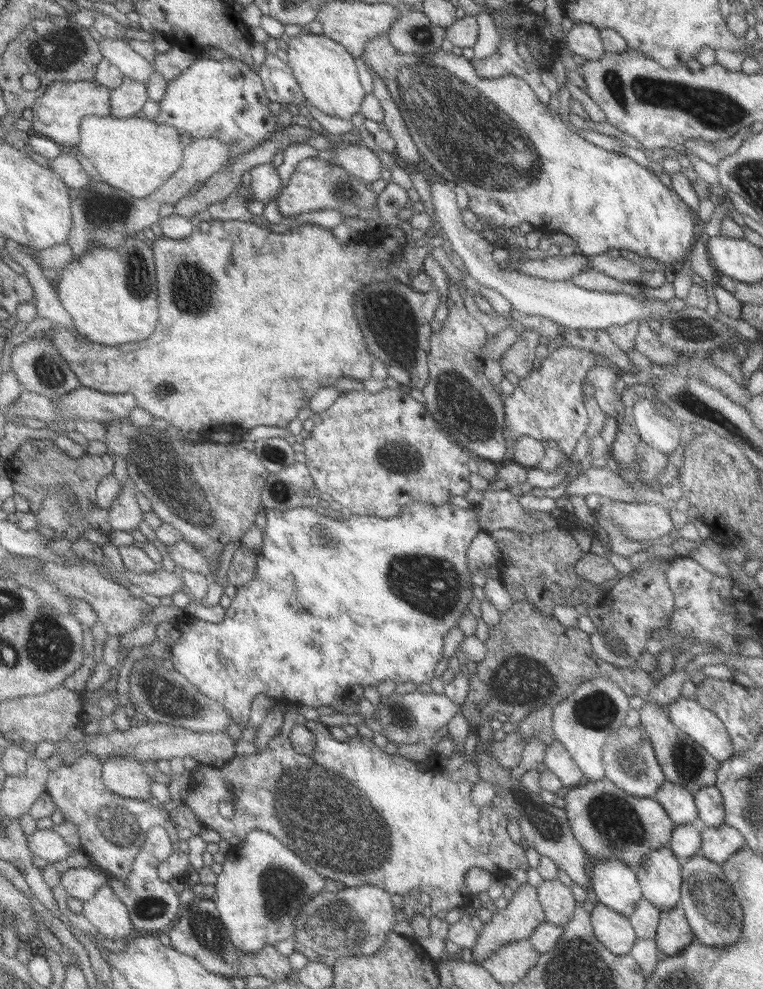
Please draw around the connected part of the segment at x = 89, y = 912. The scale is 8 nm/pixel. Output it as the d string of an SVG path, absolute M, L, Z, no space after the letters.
M108 884L83 906L81 913L97 929L100 936L114 941L119 938L129 940L135 935L136 930L129 908L115 895Z

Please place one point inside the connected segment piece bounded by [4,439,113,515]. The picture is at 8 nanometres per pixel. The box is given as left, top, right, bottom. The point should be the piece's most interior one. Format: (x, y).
(39, 465)

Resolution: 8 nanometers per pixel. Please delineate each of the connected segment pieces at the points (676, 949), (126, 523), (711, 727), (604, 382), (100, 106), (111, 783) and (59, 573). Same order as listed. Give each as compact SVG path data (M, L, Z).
M679 906L661 910L655 931L655 946L665 956L677 956L693 940L694 936Z
M127 475L125 486L123 486L117 500L108 511L111 514L111 526L113 530L130 532L138 528L143 522L143 510L137 503L136 496L139 488L135 480Z
M680 696L667 706L671 724L686 734L718 764L728 761L733 752L721 720L697 701Z
M595 365L587 370L585 380L593 389L592 397L599 409L617 422L624 421L625 408L615 392L617 375L611 371L611 367Z
M96 81L55 82L35 101L31 110L31 136L41 134L65 149L76 149L81 143L81 121L89 115L107 117L112 113L112 90Z
M110 757L104 762L102 778L104 786L122 798L151 801L151 780L143 769L144 763L122 757Z
M45 561L41 572L45 578L49 578L53 584L57 584L65 596L89 602L95 608L95 612L99 614L99 621L104 625L109 637L127 635L143 623L149 622L152 609L155 607L146 604L141 597L130 594L126 585L105 578L99 572L98 566L91 562L71 566Z

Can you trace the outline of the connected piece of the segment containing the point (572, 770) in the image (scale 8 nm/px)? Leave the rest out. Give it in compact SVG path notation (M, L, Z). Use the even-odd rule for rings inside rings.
M555 741L544 748L545 770L551 772L563 787L575 788L584 783L583 774L570 760L568 753Z

